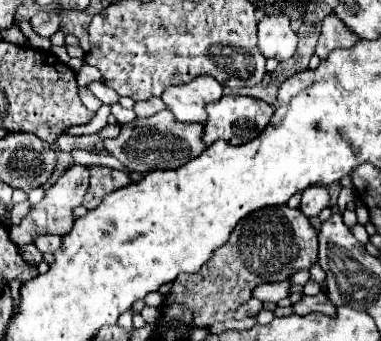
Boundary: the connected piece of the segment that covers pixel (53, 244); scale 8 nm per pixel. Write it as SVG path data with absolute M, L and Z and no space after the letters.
M42 235L42 237L38 237L38 241L34 241L34 245L42 253L54 253L54 251L58 251L60 243L62 243L62 237L58 237L58 235Z

